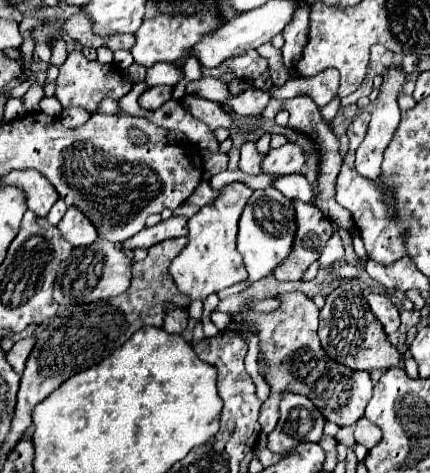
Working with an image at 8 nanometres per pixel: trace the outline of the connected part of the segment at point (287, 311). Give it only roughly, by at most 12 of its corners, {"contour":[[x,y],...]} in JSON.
{"contour":[[306,294],[274,312],[238,312],[254,326],[270,394],[261,433],[286,390],[308,396],[338,426],[356,424],[370,372],[326,356]]}

